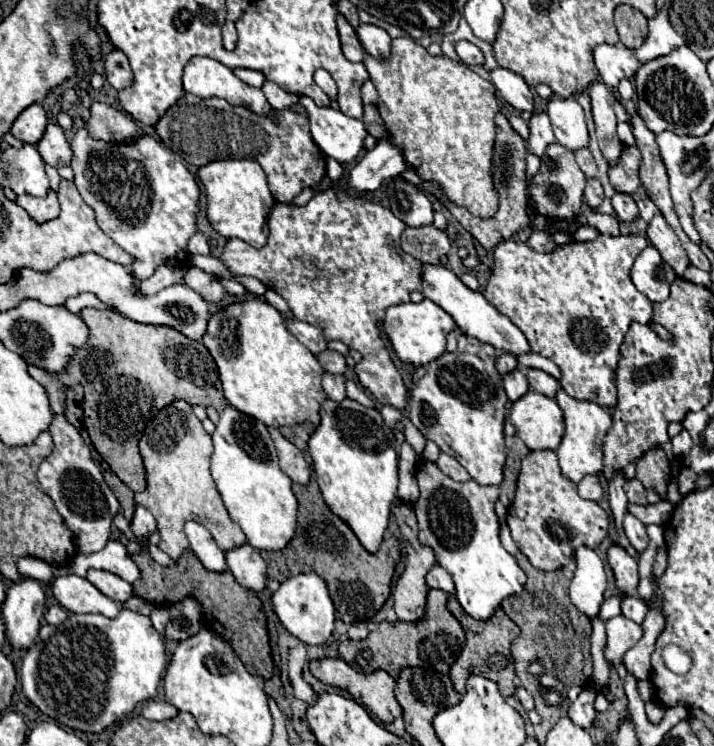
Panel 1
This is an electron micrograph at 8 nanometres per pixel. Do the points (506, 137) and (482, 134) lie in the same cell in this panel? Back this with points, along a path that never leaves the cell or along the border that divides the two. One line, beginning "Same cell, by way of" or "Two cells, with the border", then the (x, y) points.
Two cells, with the border (493, 216), (498, 211), (499, 206), (498, 195), (491, 177), (491, 163), (496, 137), (494, 118), (499, 112)

